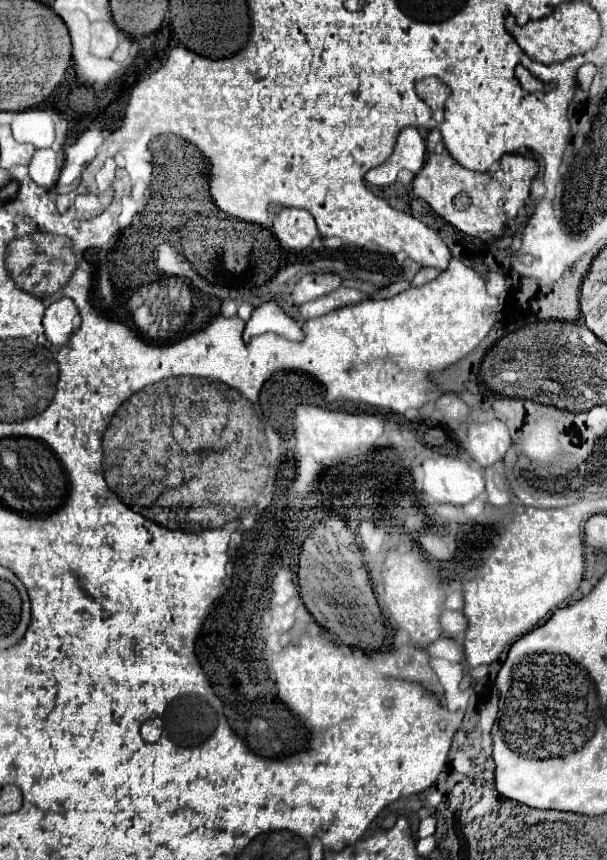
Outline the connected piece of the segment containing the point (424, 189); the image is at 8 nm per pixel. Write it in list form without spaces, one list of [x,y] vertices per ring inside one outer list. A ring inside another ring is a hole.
[[[431,129],[427,135],[427,161],[413,179],[413,195],[427,201],[437,215],[465,235],[481,241],[501,237],[505,231],[505,221],[517,215],[519,207],[523,207],[523,201],[529,195],[531,181],[539,171],[537,161],[523,155],[503,155],[501,163],[489,175],[465,169],[447,153],[441,143],[441,133]]]

